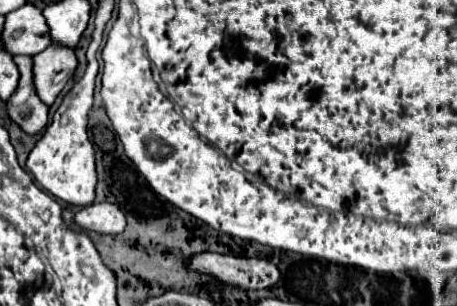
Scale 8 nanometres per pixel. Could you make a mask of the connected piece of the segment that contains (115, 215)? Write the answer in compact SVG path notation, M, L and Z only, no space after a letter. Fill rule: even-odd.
M93 203L83 207L73 217L75 225L83 231L95 231L101 235L117 235L125 229L125 215L113 203Z

